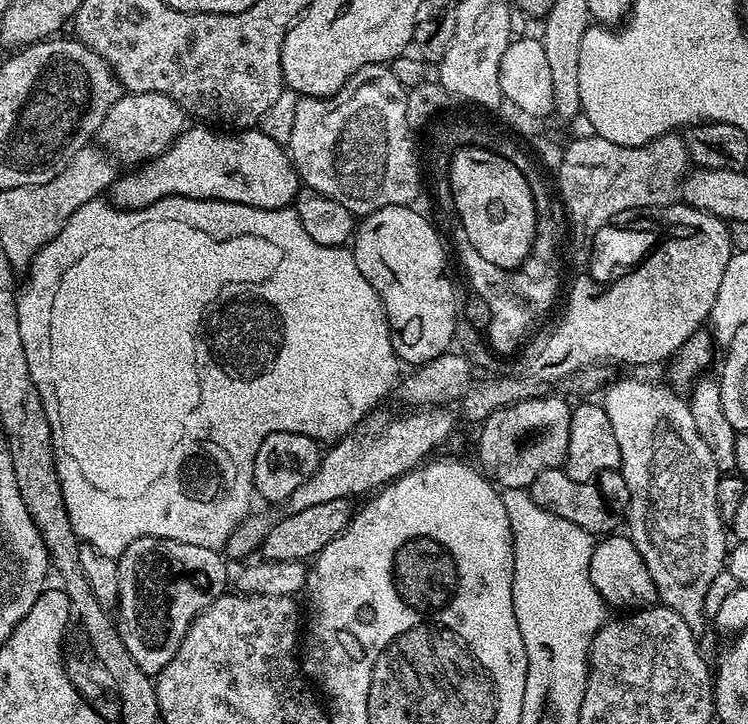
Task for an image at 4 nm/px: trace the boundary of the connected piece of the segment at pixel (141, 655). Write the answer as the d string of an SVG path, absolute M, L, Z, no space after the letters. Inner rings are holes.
M147 536L130 542L130 546L126 546L124 553L116 560L116 565L118 566L118 602L114 609L116 629L126 646L126 650L130 650L130 658L134 658L134 662L138 662L138 666L144 672L159 674L168 665L170 658L174 658L178 646L182 646L182 638L186 638L186 630L192 625L197 614L202 610L206 610L206 606L210 606L218 597L225 595L227 588L224 587L230 584L230 576L228 580L228 568L224 565L225 557L223 555L220 557L220 555L221 553L215 548L190 546L190 542L174 542L170 538Z

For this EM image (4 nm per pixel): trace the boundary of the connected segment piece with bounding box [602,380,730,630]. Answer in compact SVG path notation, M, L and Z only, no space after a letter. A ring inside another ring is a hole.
M616 380L605 390L602 407L610 418L610 426L614 426L614 438L618 438L620 468L622 473L624 472L624 484L628 487L628 529L626 529L626 535L629 540L634 542L634 546L638 546L638 554L642 554L642 562L646 562L646 570L650 570L650 578L654 578L659 603L665 608L674 610L674 614L678 614L678 618L682 618L686 622L686 626L700 630L700 627L706 623L704 615L706 590L710 590L710 582L714 582L714 578L718 578L718 574L725 571L726 557L730 551L729 533L726 531L726 522L720 517L718 498L716 497L722 473L714 466L714 458L710 458L710 449L706 447L706 442L702 442L701 436L698 435L698 430L694 426L694 418L688 409L687 399L671 387L668 388L663 388L660 384L651 384L648 380Z

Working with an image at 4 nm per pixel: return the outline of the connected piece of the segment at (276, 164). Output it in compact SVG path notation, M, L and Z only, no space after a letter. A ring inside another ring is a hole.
M192 126L185 127L184 131L180 133L180 137L177 138L161 156L157 156L154 160L149 160L139 166L133 167L132 172L128 172L125 174L117 175L115 184L112 185L110 189L110 200L111 203L115 204L117 208L126 208L126 209L134 209L134 208L145 208L146 206L150 206L154 202L158 202L163 196L185 196L186 198L194 198L195 200L225 200L226 202L230 202L231 204L245 204L246 206L250 206L251 208L263 208L265 213L272 214L272 211L275 208L284 208L293 203L296 198L297 192L300 191L302 187L302 181L299 174L296 172L296 166L292 163L291 156L288 155L285 145L279 144L274 141L273 138L270 138L264 132L259 130L236 130L231 134L233 136L227 136L227 131L217 130L212 126L200 126L204 128L192 128Z

